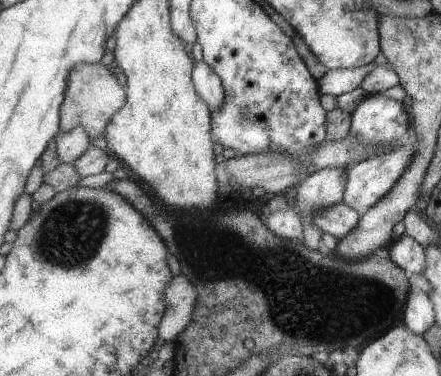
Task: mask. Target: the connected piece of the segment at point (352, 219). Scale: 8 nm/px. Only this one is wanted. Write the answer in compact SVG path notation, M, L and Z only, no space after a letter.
M337 205L320 211L313 216L310 223L323 233L330 234L337 239L350 234L358 224L361 216L346 205Z

